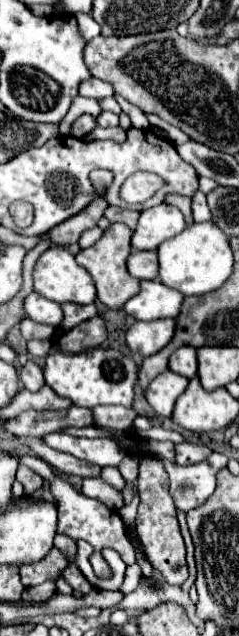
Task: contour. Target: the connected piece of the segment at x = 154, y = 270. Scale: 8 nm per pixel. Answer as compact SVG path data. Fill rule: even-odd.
M133 251L127 259L129 273L137 279L157 279L159 261L155 251Z

